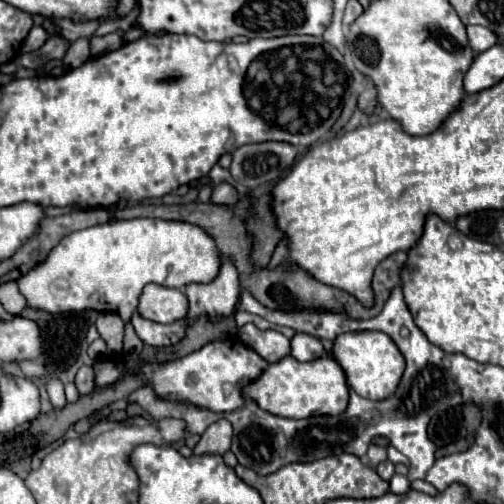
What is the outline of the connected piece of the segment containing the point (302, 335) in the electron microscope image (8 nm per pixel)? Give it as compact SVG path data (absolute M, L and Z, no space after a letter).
M297 332L291 338L291 356L297 358L299 362L309 362L325 354L325 348L319 338L307 334L307 332Z

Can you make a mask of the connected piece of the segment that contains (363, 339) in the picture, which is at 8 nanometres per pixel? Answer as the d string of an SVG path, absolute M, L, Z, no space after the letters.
M363 330L363 332L343 332L335 338L333 358L339 362L339 366L345 372L347 386L353 388L359 396L369 398L369 400L383 400L389 398L405 370L405 360L399 352L399 348L393 344L393 340L383 334L383 332L373 332L373 330Z

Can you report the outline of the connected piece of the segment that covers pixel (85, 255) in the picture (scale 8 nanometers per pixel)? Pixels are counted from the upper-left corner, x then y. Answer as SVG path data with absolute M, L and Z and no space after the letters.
M131 218L131 220L111 220L107 224L97 224L95 228L85 228L65 236L43 262L39 262L31 272L17 280L19 292L25 296L29 308L39 308L49 314L63 312L119 312L125 324L131 320L137 298L145 284L159 284L165 288L183 288L191 282L211 282L219 272L219 250L215 242L205 234L203 228L187 222L169 222L157 218Z

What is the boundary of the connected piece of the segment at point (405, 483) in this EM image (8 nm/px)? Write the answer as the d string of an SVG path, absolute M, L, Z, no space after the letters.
M395 474L389 480L389 484L391 484L391 492L393 494L407 494L411 490L411 482L405 476L401 476L401 474Z

